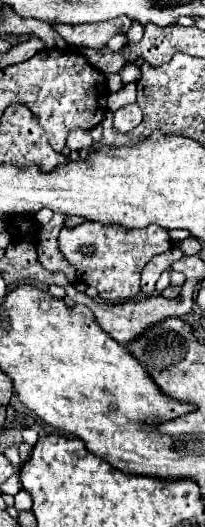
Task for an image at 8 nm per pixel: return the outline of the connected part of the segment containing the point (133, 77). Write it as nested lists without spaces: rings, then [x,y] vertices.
[[[125,64],[125,66],[121,68],[119,76],[121,76],[121,82],[123,82],[123,84],[137,82],[137,80],[139,80],[139,66],[135,66],[135,64]]]

